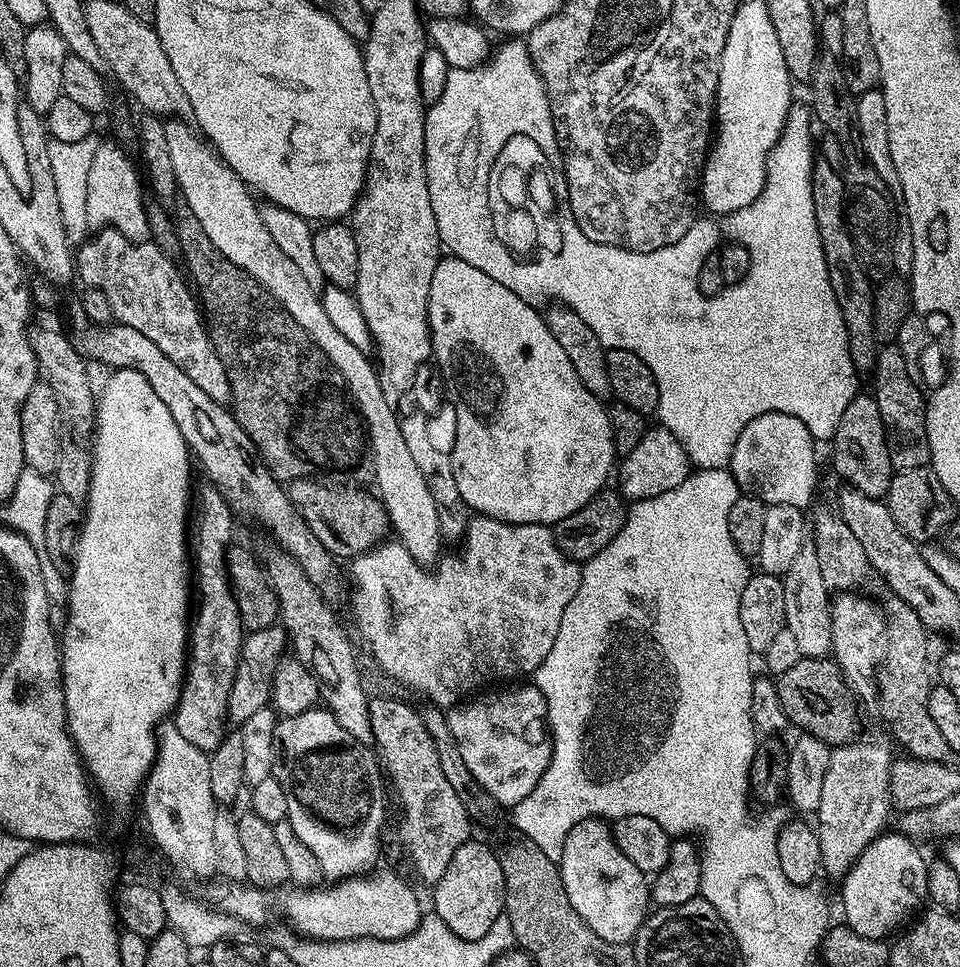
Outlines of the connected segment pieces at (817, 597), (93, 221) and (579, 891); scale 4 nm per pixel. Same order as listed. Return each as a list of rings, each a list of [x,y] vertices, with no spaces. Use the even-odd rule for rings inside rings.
[[[805,542],[802,550],[790,565],[790,570],[782,574],[786,594],[786,618],[784,627],[794,634],[801,657],[812,659],[827,657],[832,651],[832,600],[830,590],[822,578],[818,567],[818,554],[811,542]]]
[[[102,142],[98,150],[94,150],[94,159],[90,161],[90,178],[86,182],[86,218],[89,229],[116,228],[128,240],[149,239],[148,208],[144,204],[146,188],[138,168],[137,172],[131,158],[122,149]]]
[[[603,819],[578,822],[574,830],[566,834],[562,850],[558,853],[558,867],[566,898],[570,898],[570,906],[578,910],[578,918],[582,918],[582,922],[586,922],[586,926],[590,926],[590,930],[594,930],[598,938],[611,944],[635,941],[636,932],[643,926],[644,918],[650,911],[650,884],[646,873],[638,870],[638,866],[634,866],[634,862],[630,862],[630,858],[626,858],[626,854],[618,850],[612,837],[612,829]]]

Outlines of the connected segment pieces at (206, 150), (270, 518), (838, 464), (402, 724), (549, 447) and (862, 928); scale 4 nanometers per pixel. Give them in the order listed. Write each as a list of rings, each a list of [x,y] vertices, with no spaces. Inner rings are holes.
[[[172,118],[165,123],[166,143],[170,159],[174,165],[174,178],[183,203],[194,210],[194,218],[206,230],[210,242],[234,262],[246,274],[257,280],[272,297],[281,304],[306,330],[308,337],[326,354],[328,361],[342,374],[344,387],[360,413],[368,434],[368,446],[372,450],[372,470],[375,491],[378,499],[388,511],[391,531],[396,532],[395,539],[406,546],[406,550],[419,564],[432,566],[442,555],[442,539],[439,532],[438,511],[434,506],[426,481],[418,470],[417,463],[409,453],[400,429],[400,416],[397,409],[388,401],[388,395],[380,385],[380,373],[377,365],[368,361],[369,353],[354,346],[330,322],[329,315],[323,309],[321,293],[306,282],[306,277],[298,271],[298,266],[282,254],[282,249],[270,238],[266,226],[262,223],[260,204],[251,188],[245,184],[228,163],[216,152],[215,148],[204,139],[203,135],[187,119]]]
[[[117,322],[111,326],[85,327],[78,329],[76,336],[74,335],[76,351],[89,361],[109,364],[109,369],[112,370],[129,368],[141,372],[150,386],[154,386],[154,394],[158,394],[158,398],[166,402],[170,416],[177,423],[178,430],[182,430],[182,438],[188,444],[189,453],[199,467],[200,464],[204,467],[205,474],[209,476],[205,477],[223,494],[229,507],[236,512],[240,509],[263,522],[274,536],[273,541],[299,562],[313,584],[319,588],[326,587],[336,576],[335,557],[306,526],[296,507],[289,502],[287,489],[269,471],[267,465],[260,461],[259,452],[250,436],[238,424],[232,412],[210,398],[141,331]]]
[[[858,394],[850,402],[850,406],[842,410],[842,422],[838,422],[838,430],[832,435],[830,447],[832,447],[832,464],[847,487],[875,500],[887,497],[894,469],[890,462],[886,430],[882,414],[878,414],[875,395]]]
[[[388,696],[369,699],[368,709],[379,763],[404,811],[400,836],[408,847],[408,856],[417,874],[428,886],[434,886],[446,874],[446,866],[450,866],[450,858],[454,858],[458,846],[470,838],[471,832],[468,831],[473,831],[474,825],[468,819],[466,806],[462,806],[462,798],[458,798],[454,786],[450,786],[442,775],[438,750],[434,750],[434,738],[430,738],[430,730],[426,730],[423,715],[410,705],[391,700]]]
[[[451,254],[445,255],[434,270],[434,279],[430,282],[430,298],[428,299],[428,325],[432,331],[432,354],[435,363],[444,368],[456,368],[456,388],[464,392],[464,400],[457,399],[457,440],[453,448],[454,476],[457,477],[459,493],[467,507],[473,513],[489,516],[507,524],[546,524],[555,526],[562,518],[570,518],[574,510],[582,510],[586,502],[590,502],[594,490],[605,487],[608,475],[613,475],[616,447],[612,437],[612,427],[608,417],[608,408],[605,401],[594,398],[586,386],[578,379],[578,374],[558,346],[558,338],[550,334],[550,326],[544,321],[543,315],[533,305],[528,304],[518,294],[506,290],[502,282],[494,282],[490,274],[482,274],[478,266],[470,266],[470,262],[462,262]]]
[[[883,833],[871,842],[842,878],[843,919],[856,934],[885,939],[927,899],[928,862],[917,848],[903,833]]]

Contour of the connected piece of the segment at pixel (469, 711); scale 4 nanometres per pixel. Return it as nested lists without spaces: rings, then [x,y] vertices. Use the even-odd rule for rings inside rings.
[[[535,683],[517,684],[520,684],[517,688],[504,686],[501,692],[492,692],[489,696],[477,695],[446,712],[450,734],[454,734],[458,750],[462,750],[466,770],[474,774],[478,786],[482,786],[482,790],[486,790],[486,794],[500,806],[515,806],[522,802],[522,798],[538,786],[538,778],[542,778],[546,766],[552,761],[548,704],[544,695],[536,689]]]

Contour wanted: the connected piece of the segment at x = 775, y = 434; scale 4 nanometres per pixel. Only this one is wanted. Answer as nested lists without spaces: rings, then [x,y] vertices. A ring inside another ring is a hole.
[[[767,412],[751,420],[742,434],[738,434],[728,468],[737,486],[747,495],[756,496],[767,505],[785,504],[807,509],[817,495],[816,448],[817,441],[798,418],[781,412]]]

